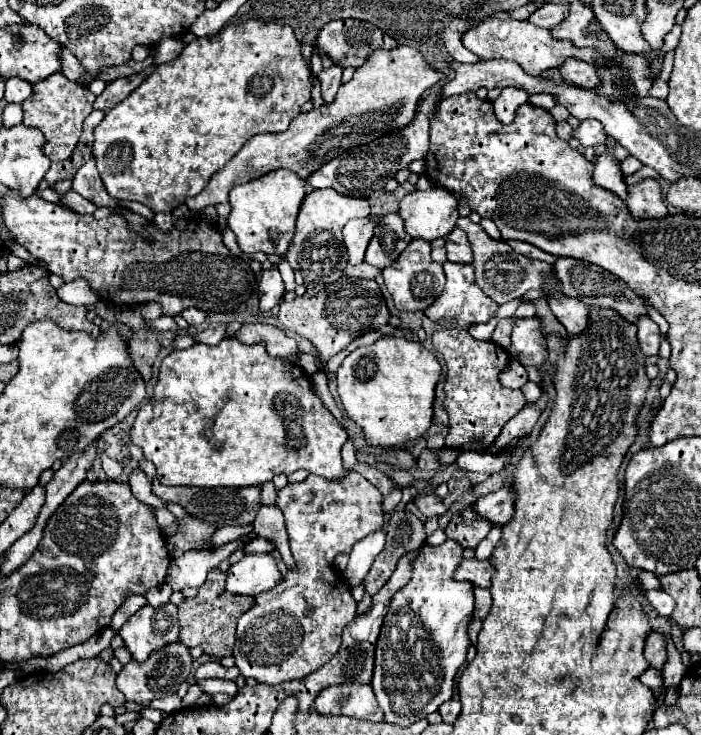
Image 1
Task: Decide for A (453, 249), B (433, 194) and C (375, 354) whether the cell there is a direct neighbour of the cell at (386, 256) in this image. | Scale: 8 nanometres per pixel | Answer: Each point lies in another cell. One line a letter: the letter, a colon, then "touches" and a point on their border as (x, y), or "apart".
A: apart
B: touches (403, 225)
C: apart

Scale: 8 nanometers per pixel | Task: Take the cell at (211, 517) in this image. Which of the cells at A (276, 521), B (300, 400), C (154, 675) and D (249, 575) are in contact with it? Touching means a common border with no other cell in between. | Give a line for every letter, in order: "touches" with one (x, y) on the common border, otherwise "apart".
A: touches (256, 515)
B: touches (205, 487)
C: apart
D: apart

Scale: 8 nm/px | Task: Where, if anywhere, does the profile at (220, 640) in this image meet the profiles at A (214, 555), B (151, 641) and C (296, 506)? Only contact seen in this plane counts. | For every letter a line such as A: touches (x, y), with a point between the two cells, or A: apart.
A: touches (206, 577)
B: touches (180, 623)
C: touches (236, 624)

